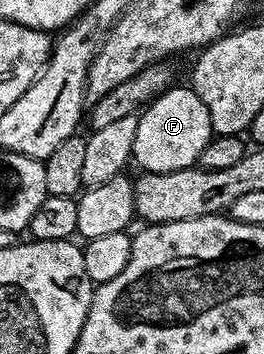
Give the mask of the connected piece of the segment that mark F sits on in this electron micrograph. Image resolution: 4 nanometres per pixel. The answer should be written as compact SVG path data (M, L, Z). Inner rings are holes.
M172 85L170 90L148 102L139 114L137 136L133 136L131 156L134 165L140 166L140 171L152 174L192 169L200 161L204 148L210 144L213 131L209 108L201 104L194 90L183 86Z

